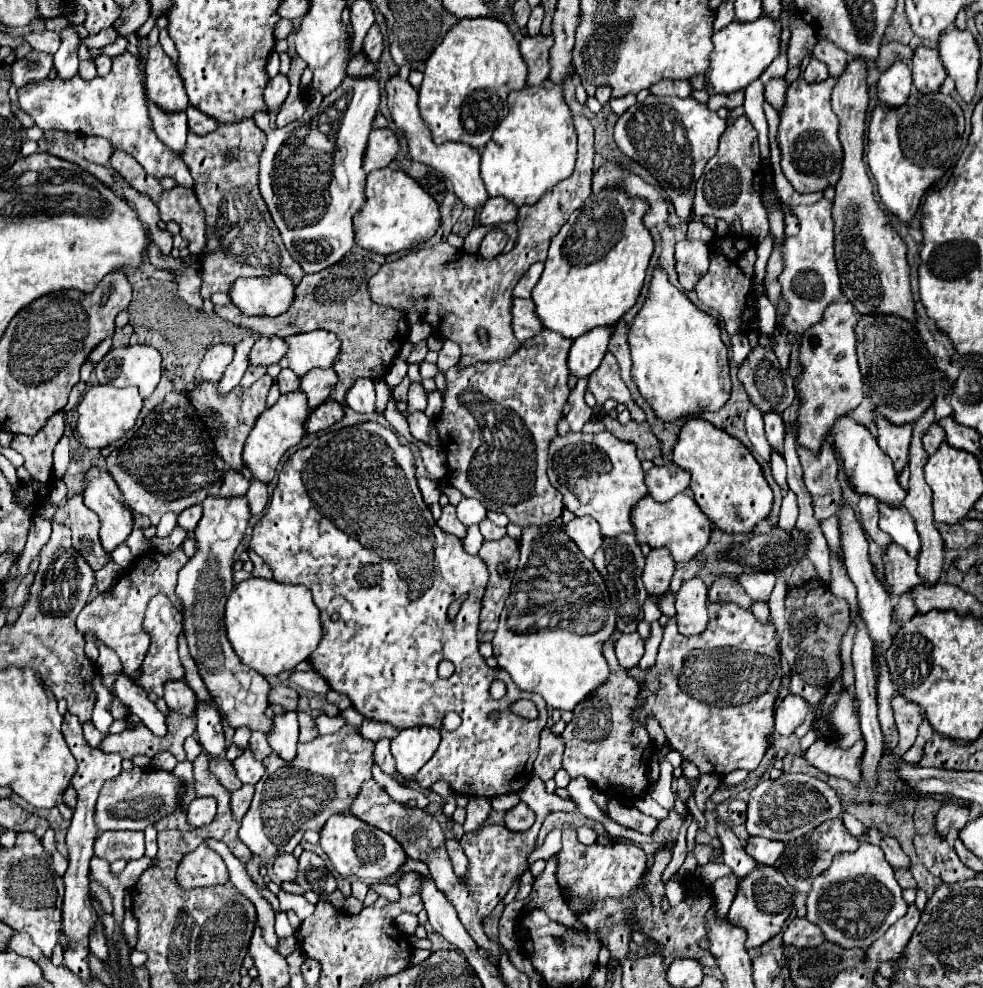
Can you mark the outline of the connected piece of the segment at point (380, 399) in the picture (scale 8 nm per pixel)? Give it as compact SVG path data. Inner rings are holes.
M378 380L374 386L376 386L376 414L382 416L390 400L390 388L386 386L384 380Z

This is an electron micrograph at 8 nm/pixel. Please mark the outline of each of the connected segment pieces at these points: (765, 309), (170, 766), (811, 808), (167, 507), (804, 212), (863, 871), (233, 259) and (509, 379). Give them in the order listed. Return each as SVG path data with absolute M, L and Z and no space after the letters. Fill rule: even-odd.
M765 295L756 296L758 329L761 333L771 335L776 328L776 309Z
M160 752L160 754L156 754L154 758L152 758L152 768L156 768L156 770L174 770L174 766L176 766L176 758L170 754L170 752Z
M782 774L778 780L760 782L750 792L746 830L750 836L788 842L792 838L800 838L812 832L826 820L838 818L840 814L842 814L840 798L826 782L808 774Z
M172 390L164 402L144 418L142 426L108 454L106 464L126 504L134 512L148 516L152 526L156 526L166 512L180 514L188 506L202 504L208 494L218 494L226 472L186 390Z
M822 198L812 206L792 206L792 212L800 220L798 236L784 240L786 268L780 274L782 296L788 302L788 314L784 316L784 328L790 334L802 334L810 326L822 320L824 308L840 298L840 278L834 258L834 222L832 202Z
M860 844L856 852L836 854L832 866L814 880L808 894L806 918L820 926L828 942L840 948L866 950L900 916L904 916L906 908L908 904L902 898L902 888L898 886L884 852L872 844Z
M252 118L220 124L216 132L206 136L188 132L182 160L192 172L194 192L206 210L206 246L200 254L202 298L210 298L214 292L228 292L228 284L242 276L270 276L274 270L282 270L294 284L300 284L304 276L300 264L284 250L280 232L258 190L258 158L264 140L266 134ZM236 242L240 248L232 248Z
M542 330L536 336L524 340L520 350L510 358L478 362L472 366L454 366L446 372L448 390L444 394L442 412L434 424L448 454L448 482L464 496L480 500L488 510L506 514L510 522L520 528L550 524L564 508L560 492L556 492L546 476L546 460L550 440L558 434L556 424L570 392L566 386L566 358L570 346L572 340L566 340L552 330Z

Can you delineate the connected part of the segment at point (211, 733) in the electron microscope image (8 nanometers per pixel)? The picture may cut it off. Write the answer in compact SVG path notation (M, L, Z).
M204 702L196 708L196 734L198 742L208 752L208 756L216 758L226 752L224 732L222 732L222 718L214 706L208 706Z

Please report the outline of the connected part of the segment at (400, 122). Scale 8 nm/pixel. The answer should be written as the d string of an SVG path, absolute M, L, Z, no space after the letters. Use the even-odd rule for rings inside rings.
M394 74L386 82L386 94L388 94L388 110L394 120L394 124L402 130L402 136L406 138L408 144L408 158L422 162L426 166L436 168L440 174L444 174L452 186L456 196L468 206L468 208L478 208L488 200L488 192L484 188L484 182L480 178L480 152L476 148L470 148L468 144L458 144L458 142L444 142L436 146L432 142L430 130L424 128L424 122L418 112L418 92L412 88L408 80L402 80L398 74Z

